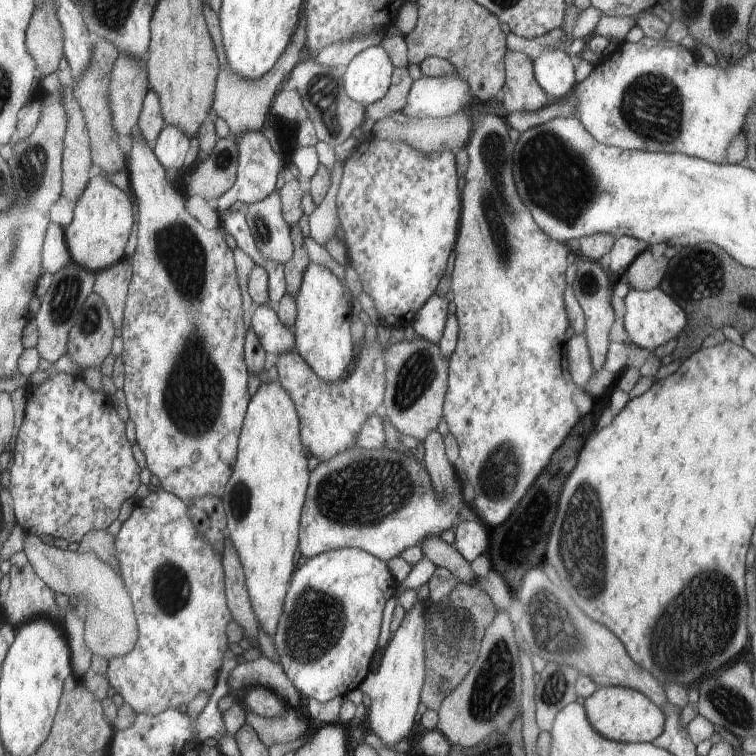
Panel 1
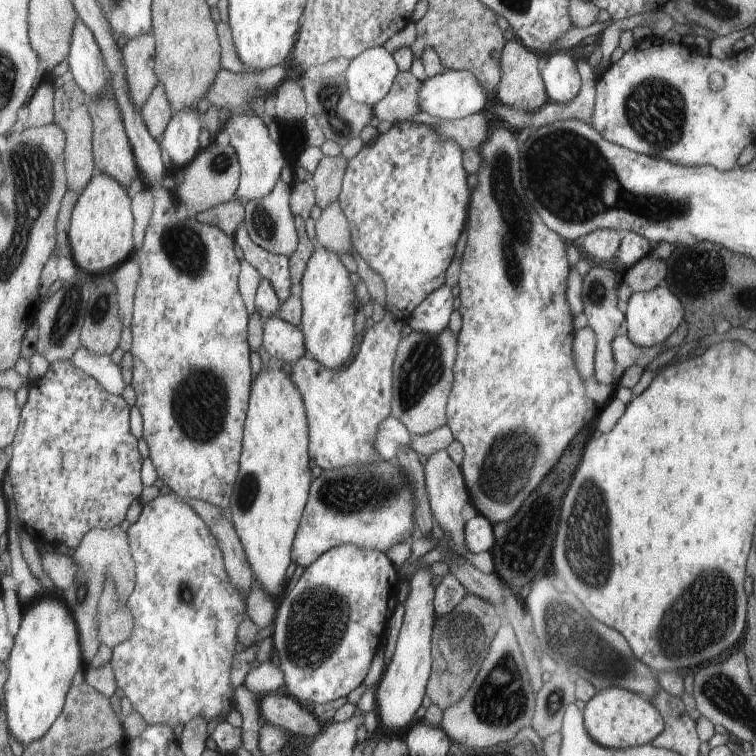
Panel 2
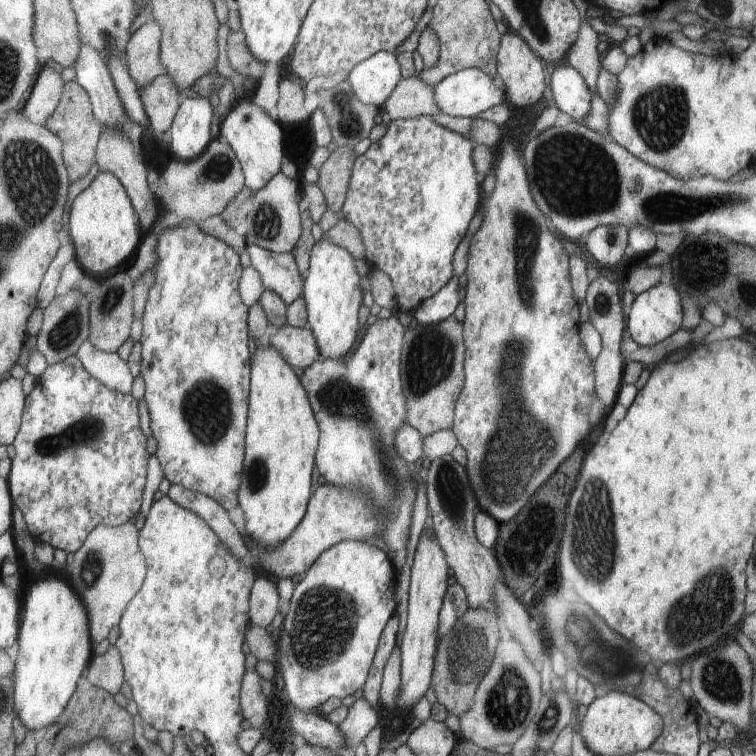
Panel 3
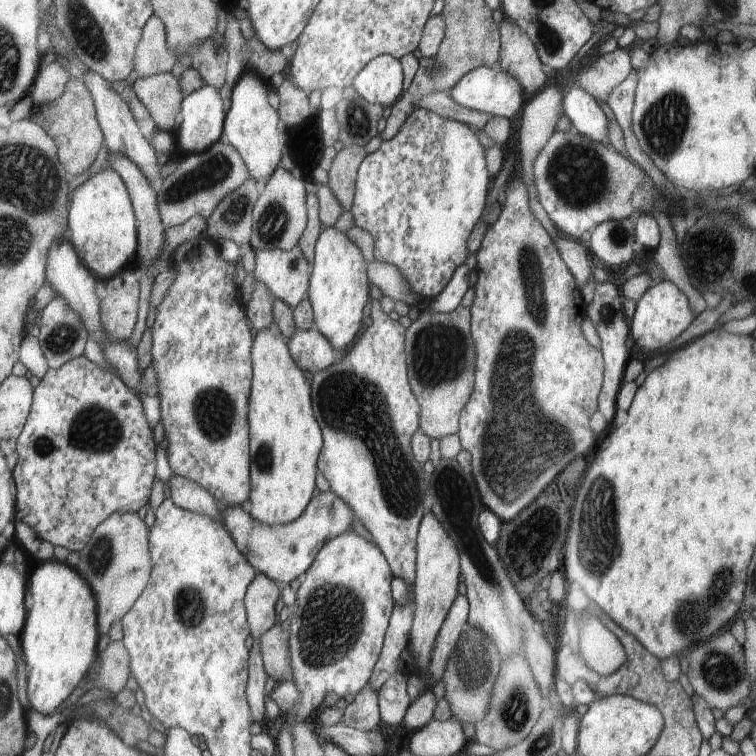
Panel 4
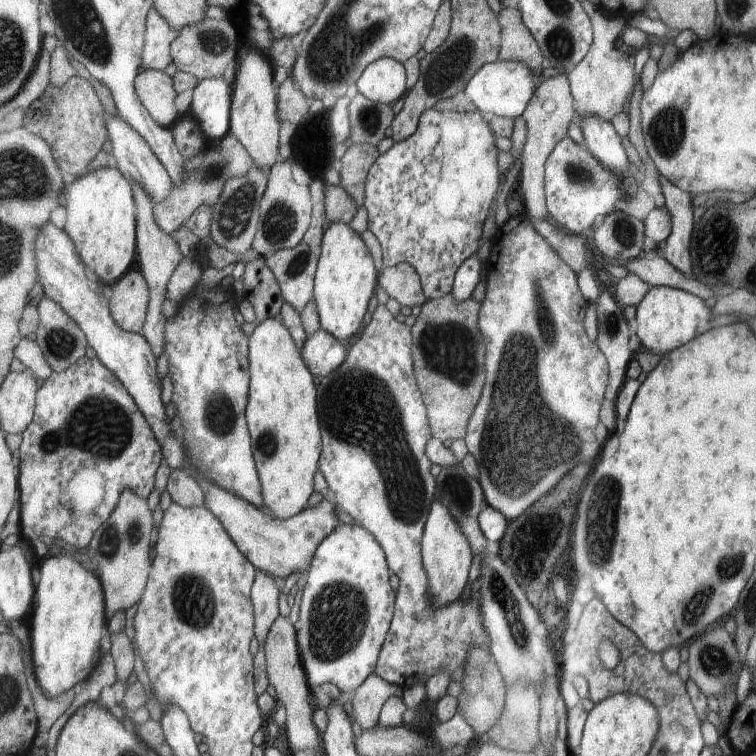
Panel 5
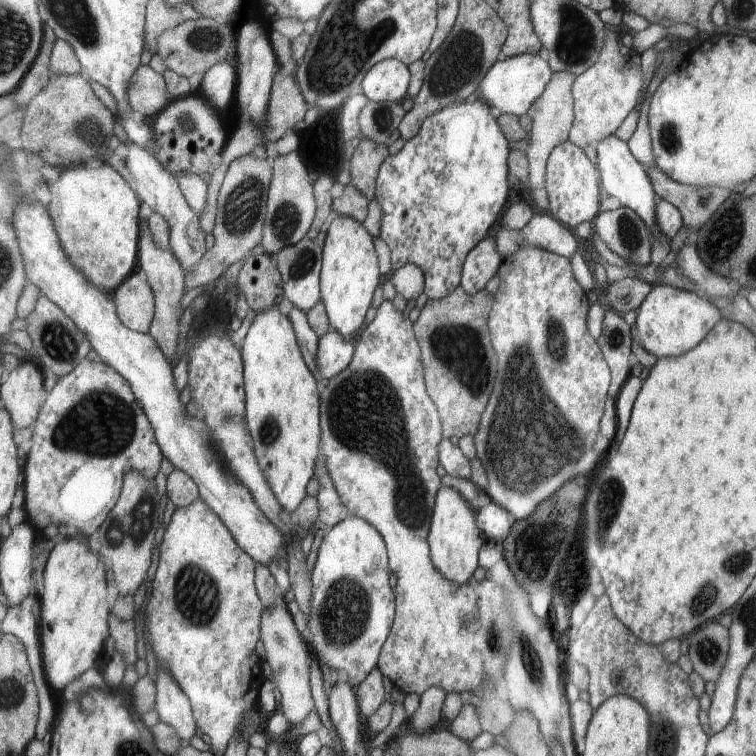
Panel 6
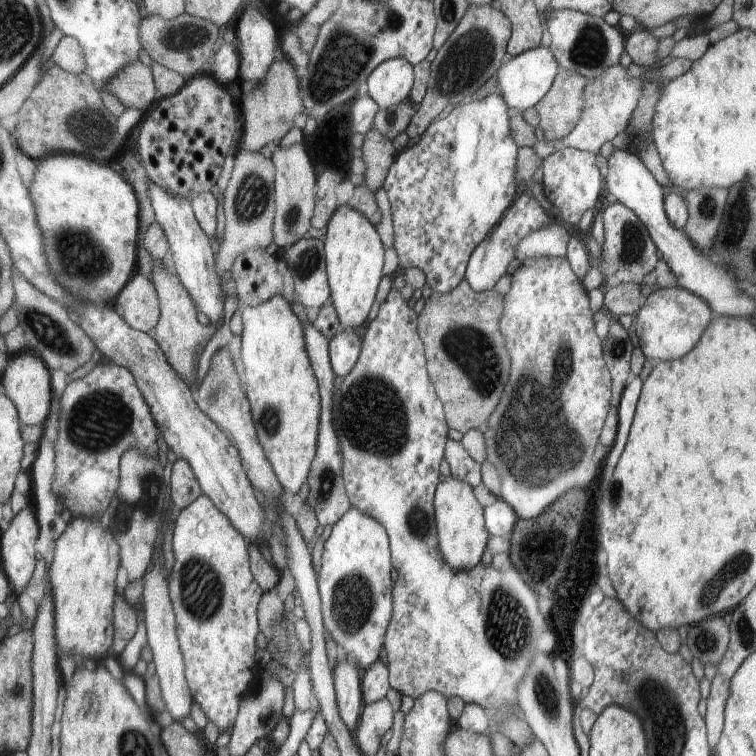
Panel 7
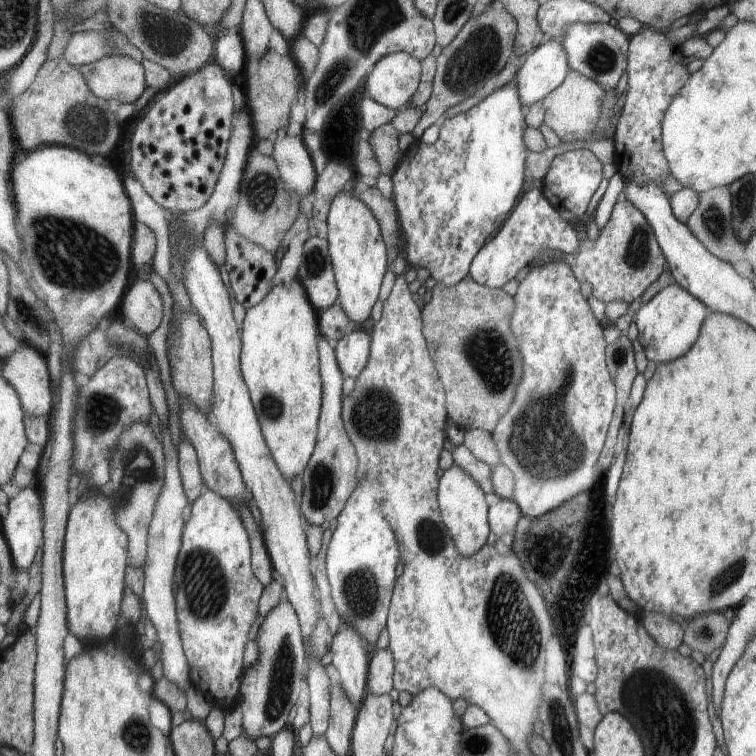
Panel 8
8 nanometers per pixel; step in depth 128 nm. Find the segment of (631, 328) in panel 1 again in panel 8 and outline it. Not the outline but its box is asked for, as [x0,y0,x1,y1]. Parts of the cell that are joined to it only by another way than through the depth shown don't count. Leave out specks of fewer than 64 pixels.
[635,282,711,363]

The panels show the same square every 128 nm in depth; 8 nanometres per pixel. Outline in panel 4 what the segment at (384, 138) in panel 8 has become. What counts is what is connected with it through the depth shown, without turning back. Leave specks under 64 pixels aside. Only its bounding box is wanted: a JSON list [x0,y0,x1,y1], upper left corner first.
[326,145,366,211]

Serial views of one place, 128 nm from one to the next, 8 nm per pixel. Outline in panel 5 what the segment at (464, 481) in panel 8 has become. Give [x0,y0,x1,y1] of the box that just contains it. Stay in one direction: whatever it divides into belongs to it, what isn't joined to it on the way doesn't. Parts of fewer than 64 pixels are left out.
[420,500,473,607]

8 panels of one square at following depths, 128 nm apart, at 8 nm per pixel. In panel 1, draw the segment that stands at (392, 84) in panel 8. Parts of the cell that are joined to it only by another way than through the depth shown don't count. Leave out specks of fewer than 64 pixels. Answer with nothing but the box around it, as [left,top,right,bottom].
[342,44,393,106]

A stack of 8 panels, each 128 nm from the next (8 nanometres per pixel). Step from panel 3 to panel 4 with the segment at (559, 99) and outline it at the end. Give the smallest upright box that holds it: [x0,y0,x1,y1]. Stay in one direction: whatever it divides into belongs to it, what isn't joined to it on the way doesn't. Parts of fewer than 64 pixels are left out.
[562,76,610,146]

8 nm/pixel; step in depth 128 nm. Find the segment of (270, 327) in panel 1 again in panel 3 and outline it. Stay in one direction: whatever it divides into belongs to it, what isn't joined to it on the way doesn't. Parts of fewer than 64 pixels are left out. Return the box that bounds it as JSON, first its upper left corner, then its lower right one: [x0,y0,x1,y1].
[268,324,321,370]

